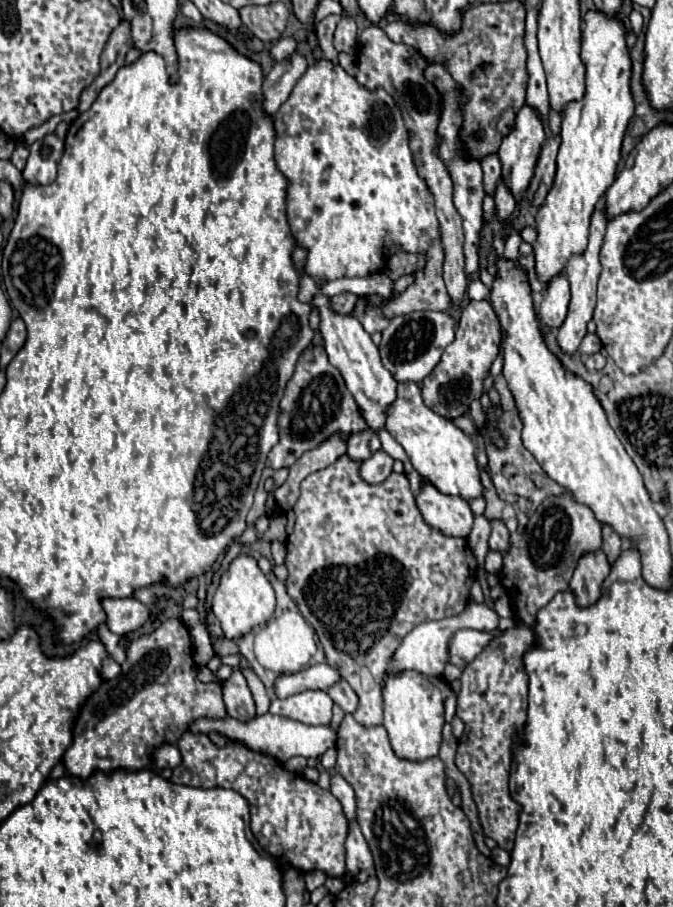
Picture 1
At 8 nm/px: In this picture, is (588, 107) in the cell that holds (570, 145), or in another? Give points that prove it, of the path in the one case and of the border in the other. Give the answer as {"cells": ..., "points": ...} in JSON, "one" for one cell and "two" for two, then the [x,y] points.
{"cells":"one","points":[[578,137]]}

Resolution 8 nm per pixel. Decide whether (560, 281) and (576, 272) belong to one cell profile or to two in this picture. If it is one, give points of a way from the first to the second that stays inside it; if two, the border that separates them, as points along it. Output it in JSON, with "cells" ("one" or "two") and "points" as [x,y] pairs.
{"cells":"two","points":[[554,331],[561,327],[561,324],[565,322],[565,318],[568,314],[568,307],[571,299],[571,291],[570,284],[567,280],[566,275]]}

